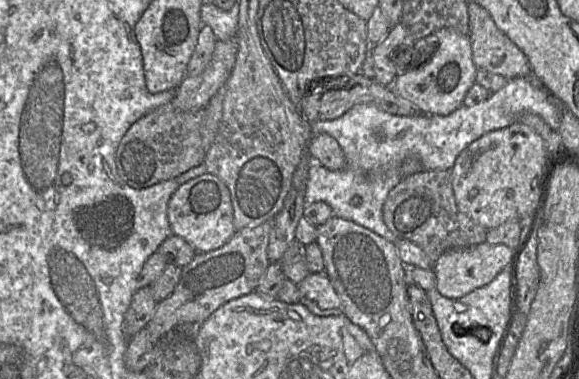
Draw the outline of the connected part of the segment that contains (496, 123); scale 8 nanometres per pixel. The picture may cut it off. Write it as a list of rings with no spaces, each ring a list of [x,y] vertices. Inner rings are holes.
[[[528,77],[507,80],[500,90],[491,93],[482,102],[472,107],[461,104],[455,111],[444,116],[398,116],[389,114],[372,103],[355,104],[336,119],[311,124],[313,136],[326,133],[338,142],[344,153],[346,166],[341,170],[329,170],[312,161],[305,203],[324,202],[331,207],[333,216],[351,220],[396,243],[397,237],[383,220],[383,205],[390,190],[403,179],[401,165],[407,158],[418,158],[422,170],[451,170],[457,156],[470,143],[485,133],[509,126],[523,113],[540,116],[553,130],[558,131],[562,105],[561,101]],[[354,196],[361,198],[360,205],[352,205]]]

